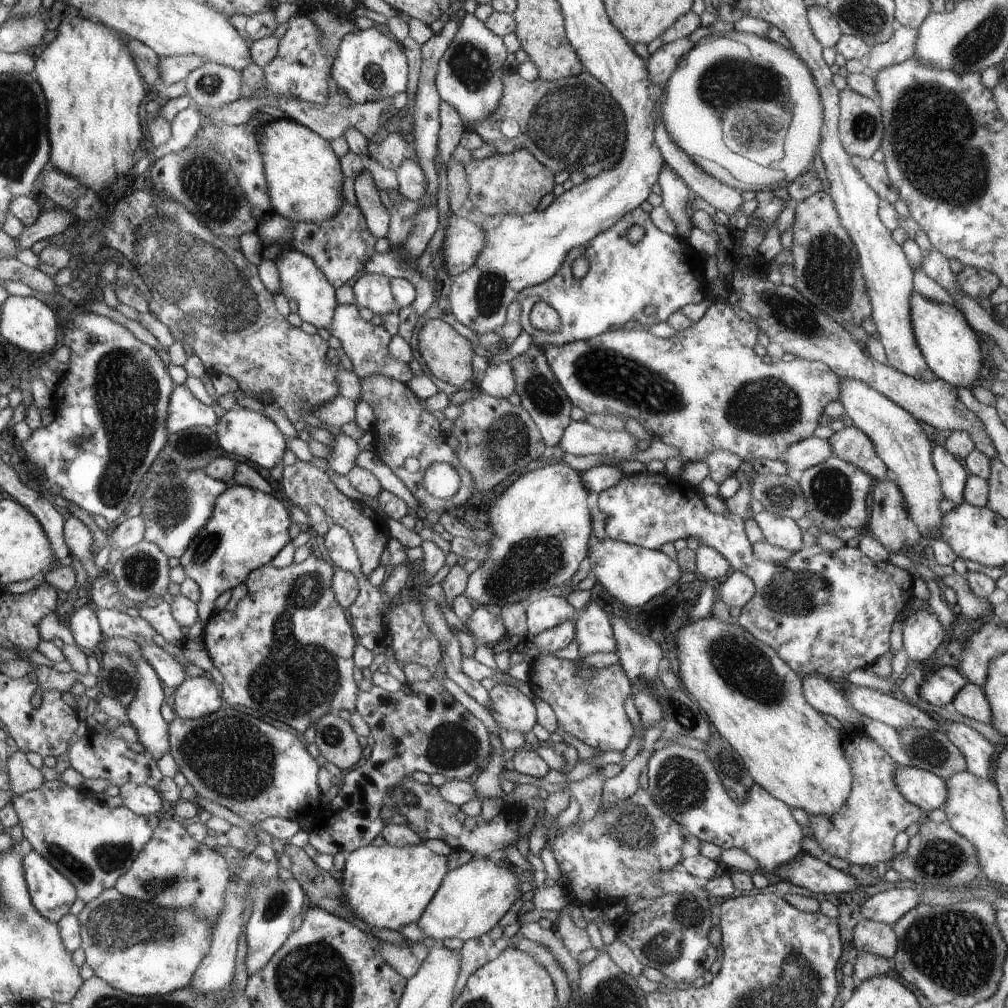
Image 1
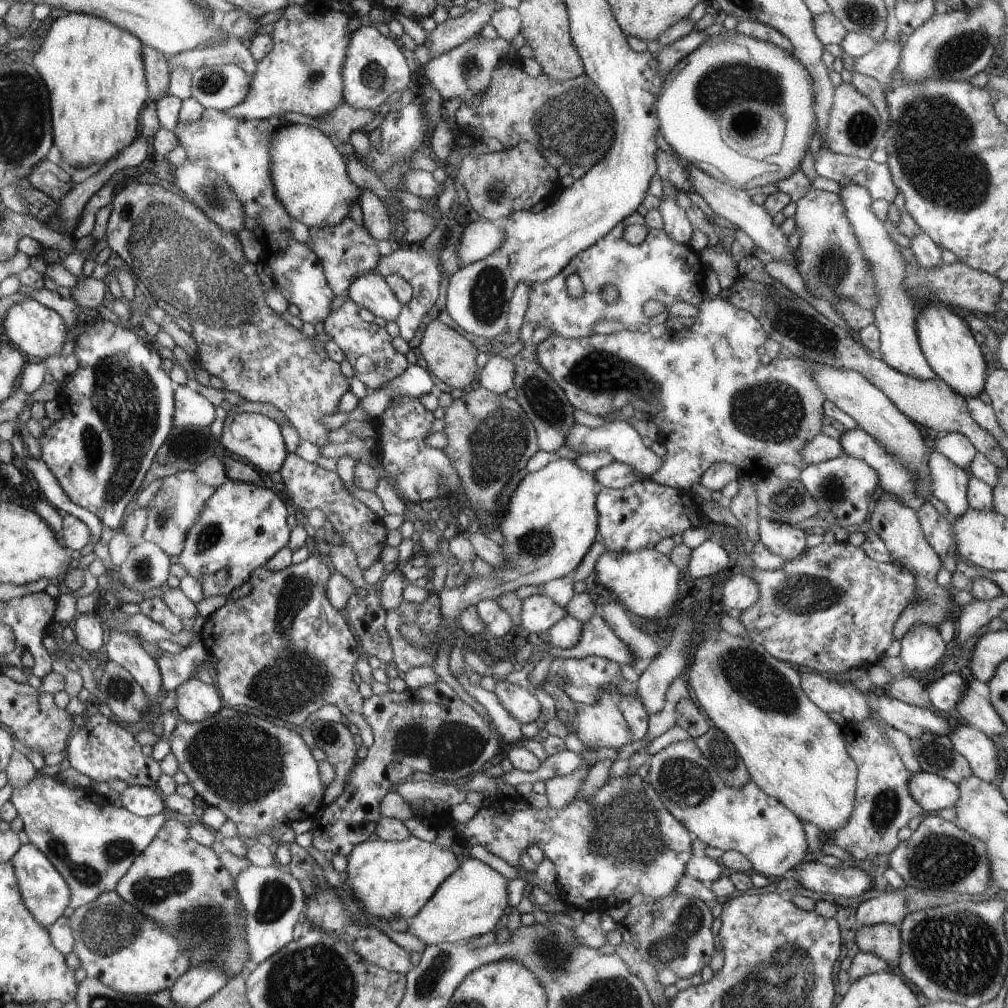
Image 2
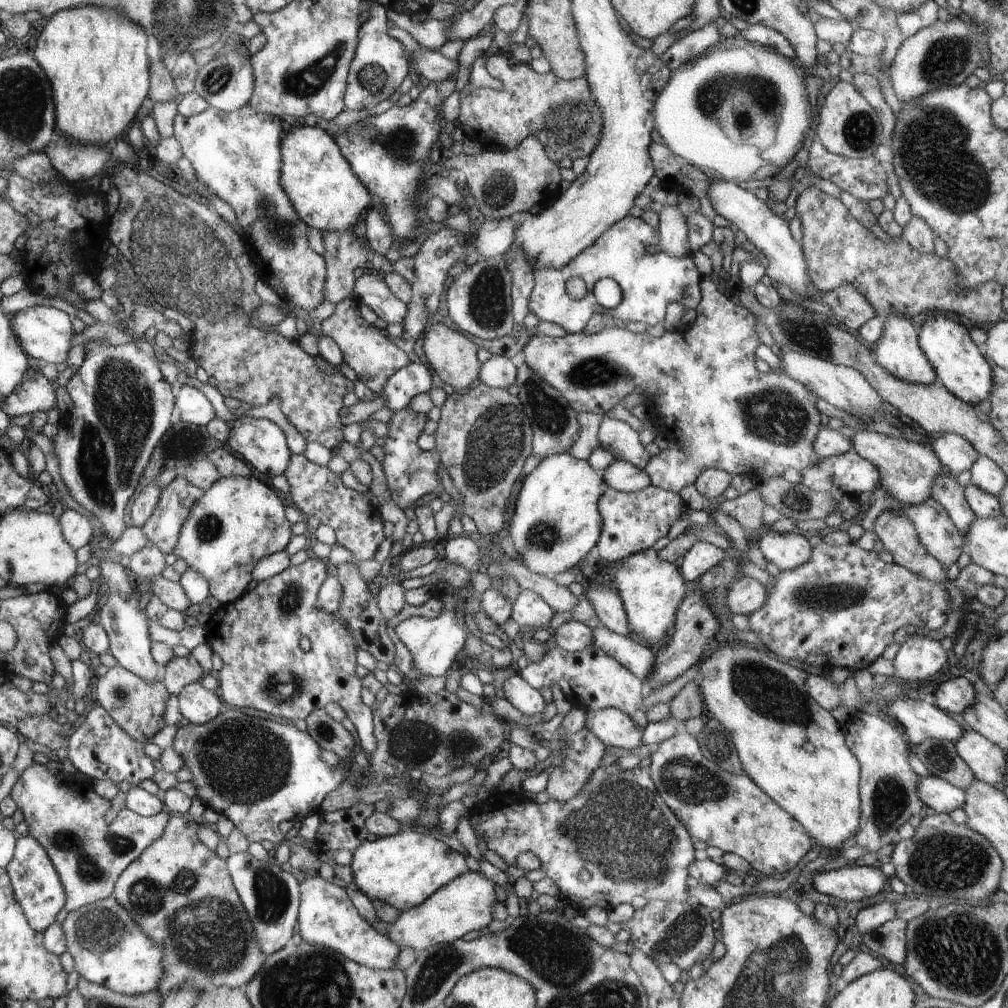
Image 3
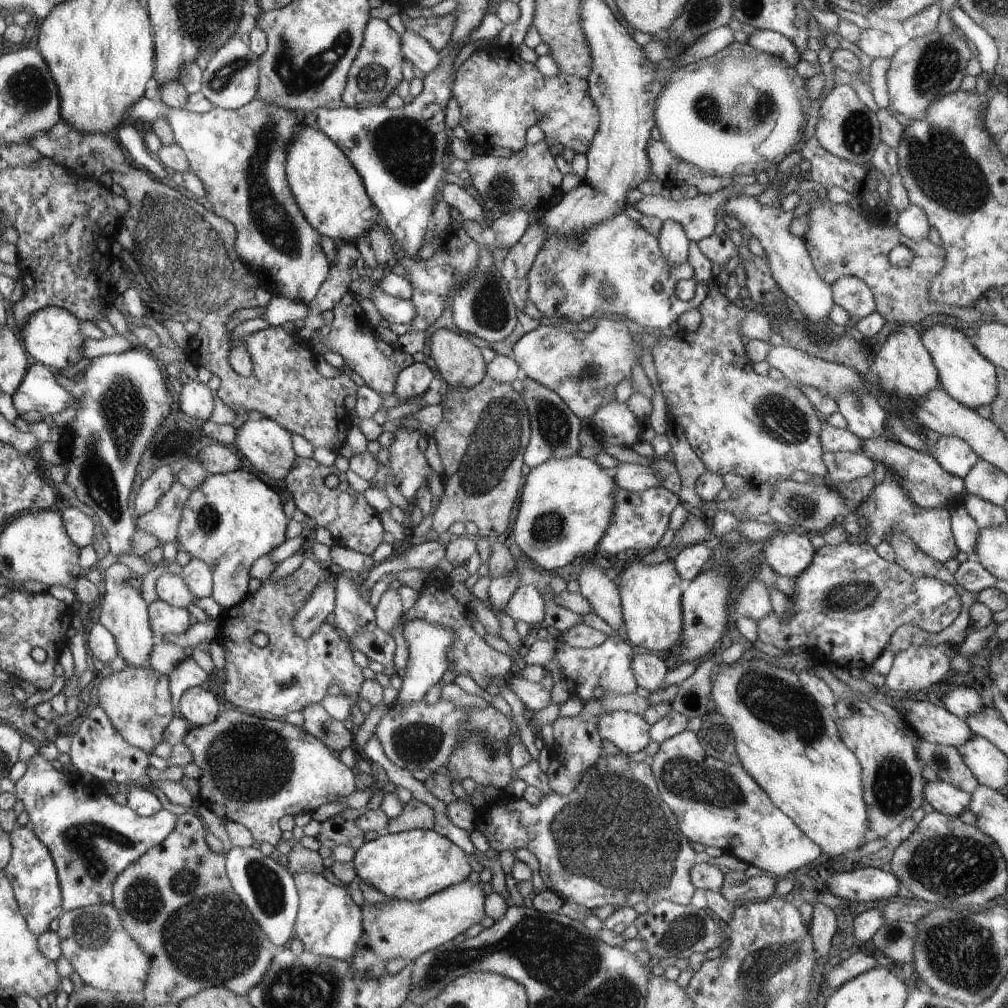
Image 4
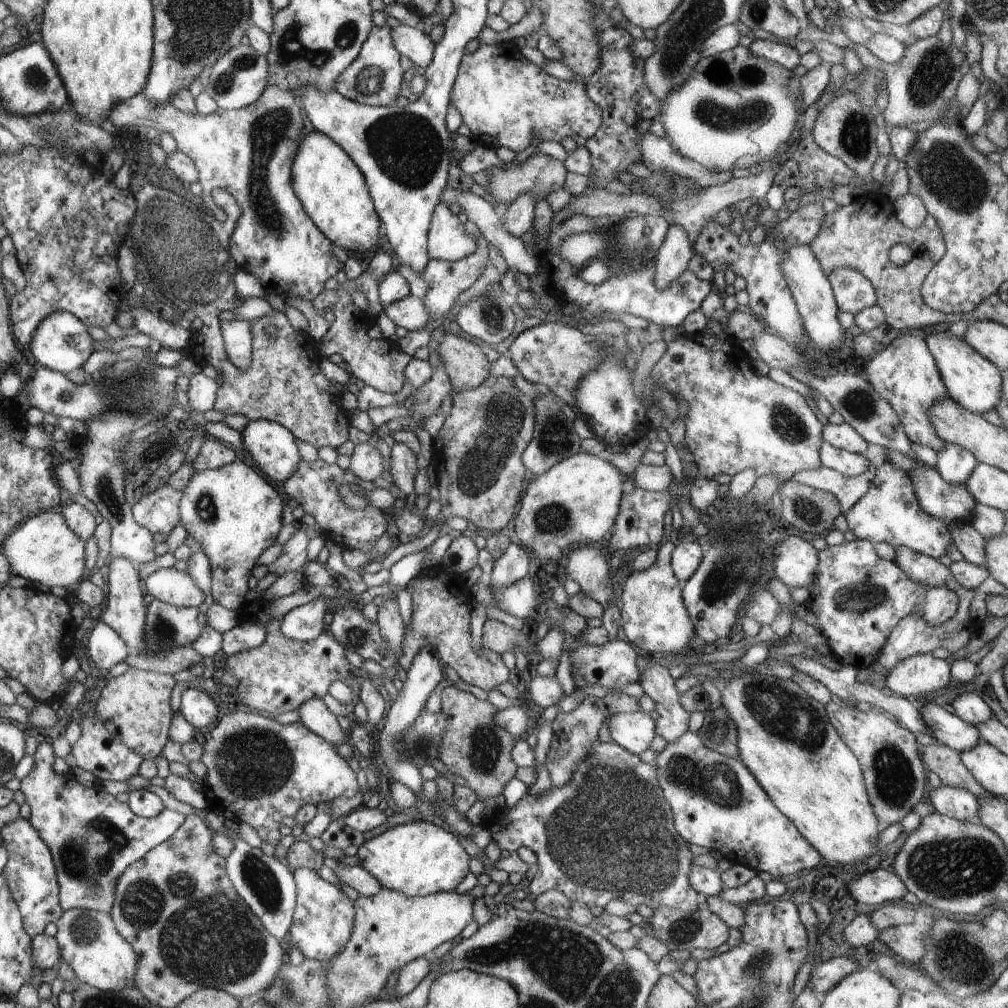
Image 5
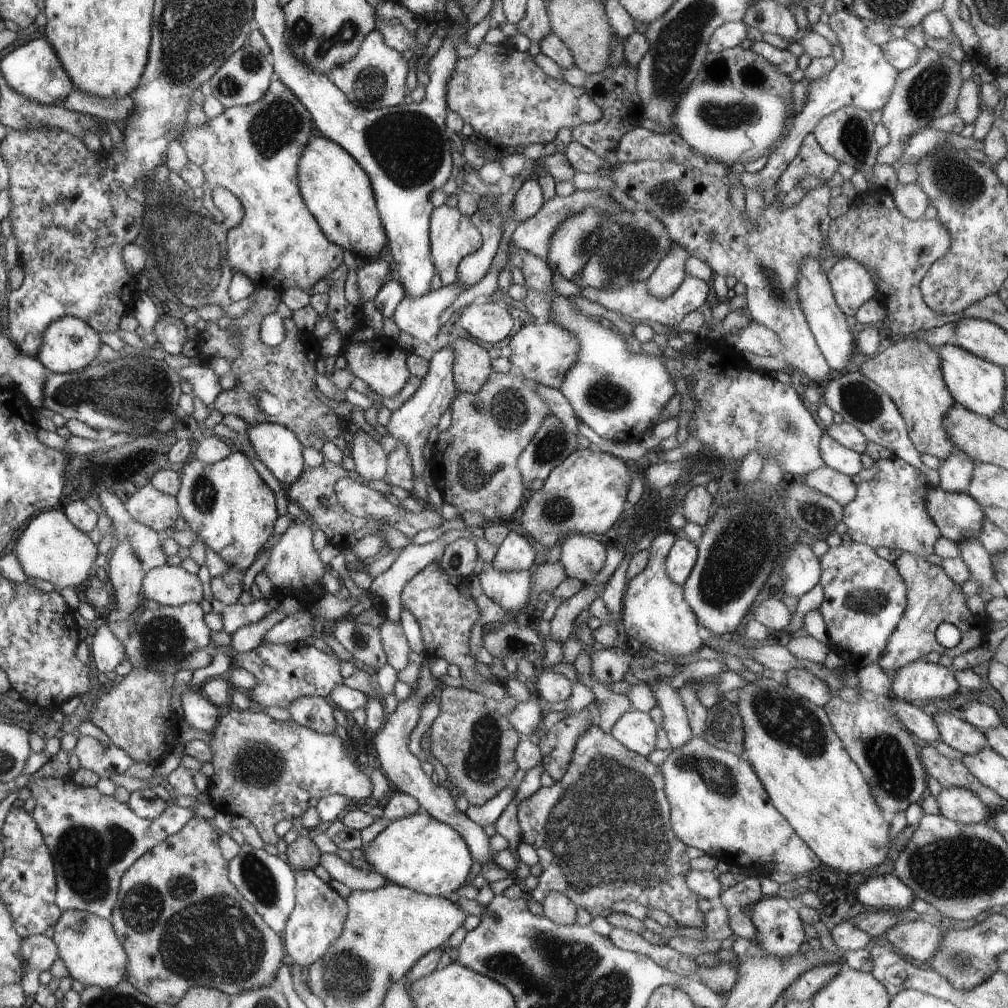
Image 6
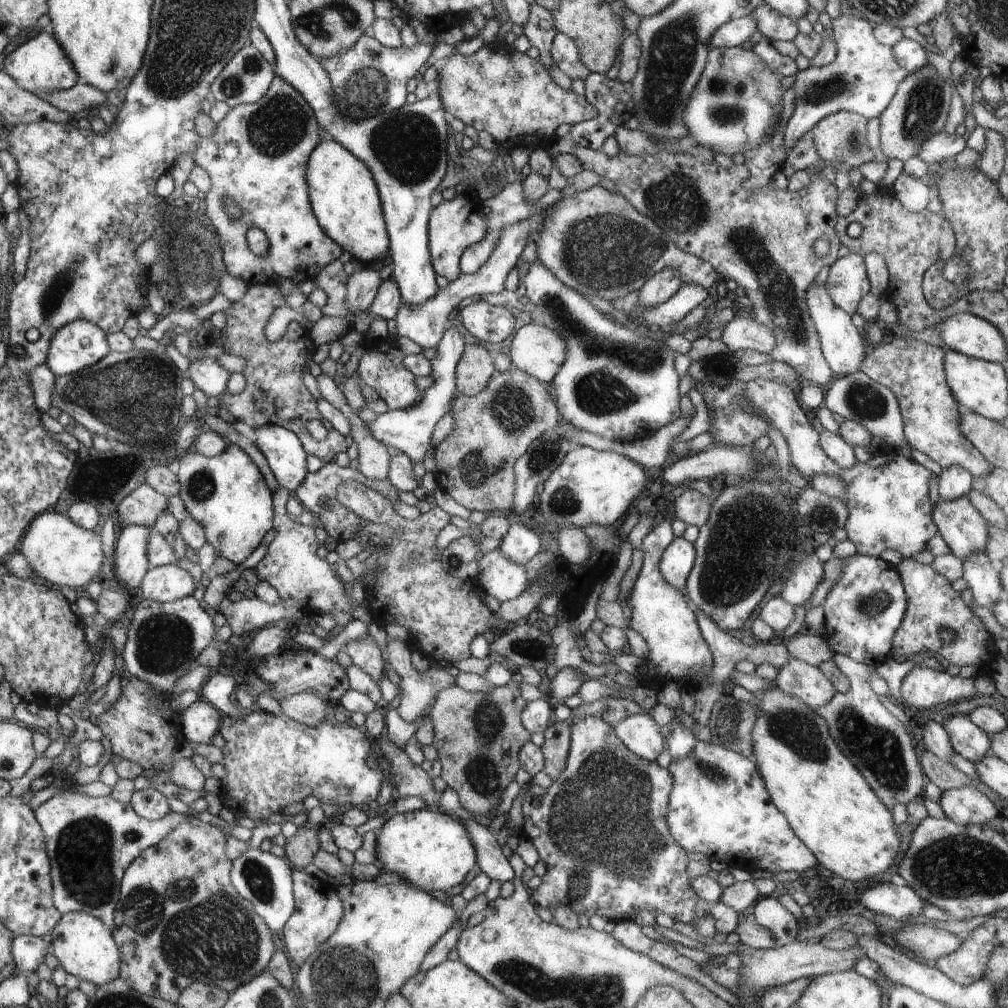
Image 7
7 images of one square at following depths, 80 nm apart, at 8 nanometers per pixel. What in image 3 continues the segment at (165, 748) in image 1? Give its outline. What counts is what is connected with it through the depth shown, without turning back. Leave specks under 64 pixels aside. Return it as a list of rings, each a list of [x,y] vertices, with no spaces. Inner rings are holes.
[[[99,561],[98,563],[101,574],[109,580],[109,586],[107,583],[103,586],[108,600],[100,608],[100,622],[109,638],[108,653],[115,658],[118,665],[142,680],[150,684],[162,682],[165,677],[165,668],[154,660],[151,653],[153,640],[149,635],[148,616],[144,610],[138,610],[138,601],[132,596],[132,590],[137,585],[130,580],[130,573],[120,563],[114,561]]]

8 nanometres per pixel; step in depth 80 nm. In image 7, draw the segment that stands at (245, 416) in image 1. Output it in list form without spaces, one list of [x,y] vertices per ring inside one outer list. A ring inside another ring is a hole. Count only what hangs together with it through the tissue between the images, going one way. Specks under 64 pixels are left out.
[[[264,425],[255,429],[255,445],[266,457],[276,480],[290,492],[306,478],[306,456],[297,433],[280,425]]]

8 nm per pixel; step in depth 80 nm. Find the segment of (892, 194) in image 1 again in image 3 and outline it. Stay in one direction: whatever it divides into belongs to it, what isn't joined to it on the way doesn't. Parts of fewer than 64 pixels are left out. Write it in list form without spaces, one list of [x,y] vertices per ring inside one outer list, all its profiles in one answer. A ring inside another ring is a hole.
[[[818,138],[813,139],[812,147],[809,151],[808,171],[818,176],[818,178],[834,182],[840,190],[845,190],[864,202],[876,199],[882,200],[890,192],[890,187],[888,187],[888,182],[886,181],[889,166],[881,163],[874,156],[859,161],[858,159],[835,155],[828,152]]]

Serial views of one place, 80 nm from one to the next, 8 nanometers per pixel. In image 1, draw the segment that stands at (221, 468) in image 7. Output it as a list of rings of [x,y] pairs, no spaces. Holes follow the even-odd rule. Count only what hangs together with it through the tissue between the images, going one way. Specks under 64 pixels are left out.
[[[232,481],[228,484],[230,486],[214,503],[210,520],[179,558],[187,578],[198,583],[201,595],[197,602],[197,619],[204,625],[213,615],[214,600],[222,592],[244,583],[252,572],[268,565],[291,542],[288,536],[288,526],[292,524],[291,514],[288,514],[280,498],[276,500],[274,495]]]

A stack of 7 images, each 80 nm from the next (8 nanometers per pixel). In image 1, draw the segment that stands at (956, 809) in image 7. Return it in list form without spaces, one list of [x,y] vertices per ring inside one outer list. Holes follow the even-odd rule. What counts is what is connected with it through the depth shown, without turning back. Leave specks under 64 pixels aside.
[[[912,766],[897,768],[895,785],[910,804],[918,806],[924,812],[940,809],[948,796],[944,779]]]

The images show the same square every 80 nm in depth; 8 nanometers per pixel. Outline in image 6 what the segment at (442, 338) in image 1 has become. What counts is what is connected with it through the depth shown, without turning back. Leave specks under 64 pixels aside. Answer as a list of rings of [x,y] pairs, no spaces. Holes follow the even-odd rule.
[[[467,335],[451,342],[455,361],[453,381],[460,393],[475,393],[488,380],[493,371],[488,351],[480,344],[467,339]]]

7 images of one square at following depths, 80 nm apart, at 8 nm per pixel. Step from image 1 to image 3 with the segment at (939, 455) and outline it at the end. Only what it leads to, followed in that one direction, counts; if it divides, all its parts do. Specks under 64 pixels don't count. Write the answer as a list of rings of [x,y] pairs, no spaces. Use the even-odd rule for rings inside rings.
[[[946,469],[934,482],[931,499],[942,504],[952,522],[959,528],[965,538],[965,532],[971,522],[977,517],[965,499],[964,487],[959,485],[955,474]]]

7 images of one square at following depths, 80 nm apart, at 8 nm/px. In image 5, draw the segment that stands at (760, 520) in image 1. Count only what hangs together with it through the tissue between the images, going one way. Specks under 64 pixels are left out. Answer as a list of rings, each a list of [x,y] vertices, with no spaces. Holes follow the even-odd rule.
[[[791,535],[776,546],[773,569],[786,586],[811,590],[818,566],[818,551],[800,536]]]

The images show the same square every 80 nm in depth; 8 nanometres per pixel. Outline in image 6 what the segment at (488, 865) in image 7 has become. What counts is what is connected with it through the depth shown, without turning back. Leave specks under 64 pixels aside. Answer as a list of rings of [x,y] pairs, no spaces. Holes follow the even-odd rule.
[[[422,655],[418,658],[420,663],[420,673],[416,686],[412,685],[410,695],[402,701],[398,701],[397,708],[394,713],[388,714],[388,717],[379,728],[376,736],[374,736],[374,748],[376,749],[376,756],[380,760],[384,774],[389,781],[393,790],[398,792],[405,792],[413,796],[418,802],[421,809],[426,809],[428,815],[441,821],[445,825],[450,825],[457,829],[462,836],[465,837],[466,844],[469,851],[473,855],[474,860],[481,863],[493,860],[493,854],[490,851],[490,839],[481,826],[476,824],[466,814],[456,807],[456,798],[450,796],[451,788],[446,788],[440,784],[432,783],[424,771],[422,771],[422,758],[413,755],[408,749],[408,743],[412,730],[416,728],[418,720],[421,717],[421,708],[425,701],[431,696],[432,690],[439,685],[439,680],[432,675],[430,671],[430,659],[432,658]]]

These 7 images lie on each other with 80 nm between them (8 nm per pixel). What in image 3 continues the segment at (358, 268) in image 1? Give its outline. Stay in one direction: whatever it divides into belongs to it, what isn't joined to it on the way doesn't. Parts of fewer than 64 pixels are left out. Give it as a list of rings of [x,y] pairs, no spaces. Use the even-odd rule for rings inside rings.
[[[352,229],[345,231],[321,232],[324,240],[327,275],[325,278],[325,300],[331,303],[341,303],[343,300],[353,296],[356,288],[356,276],[354,270],[362,268],[365,272],[376,272],[377,274],[392,273],[392,263],[383,254],[371,249],[366,237],[358,236]]]

